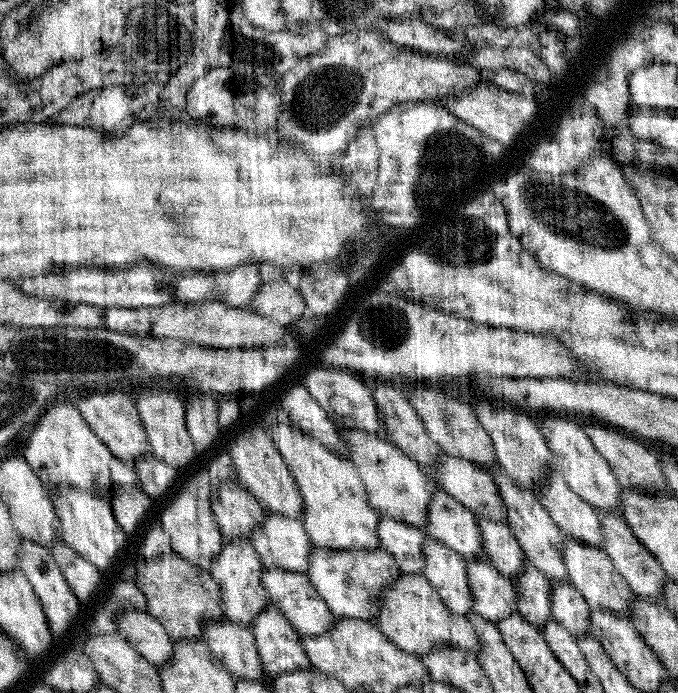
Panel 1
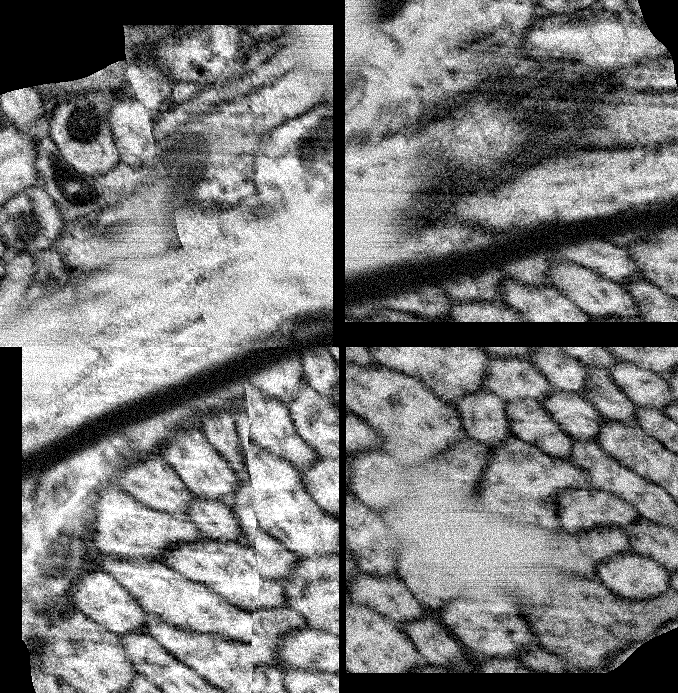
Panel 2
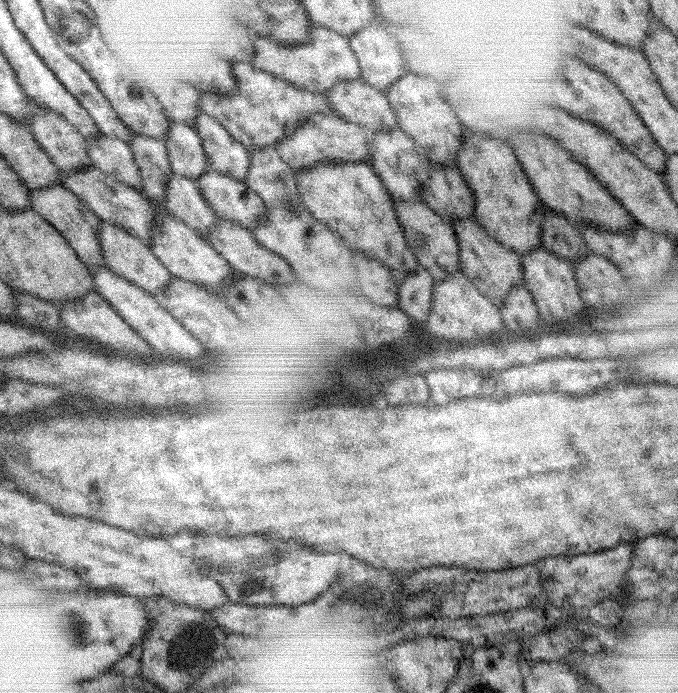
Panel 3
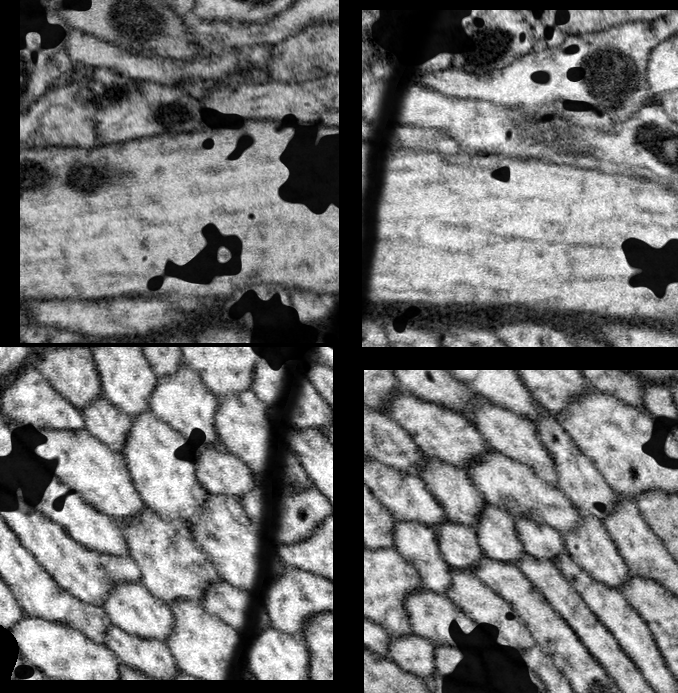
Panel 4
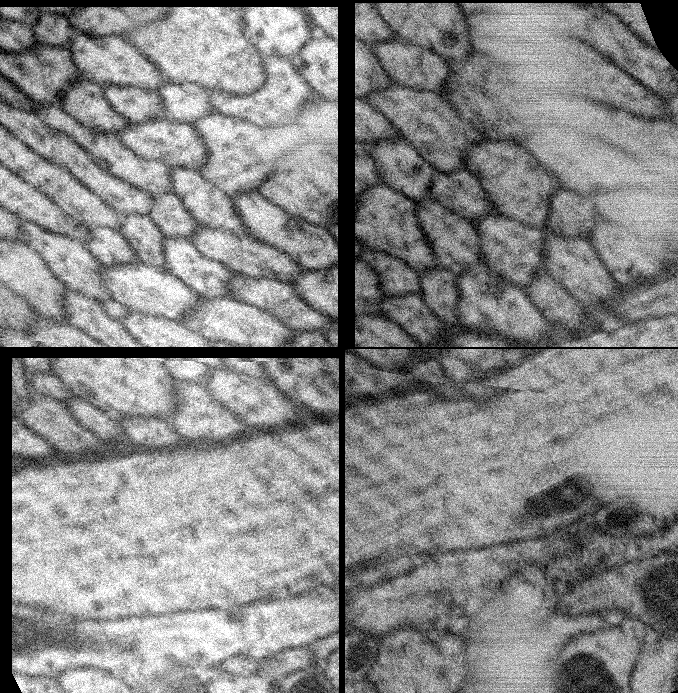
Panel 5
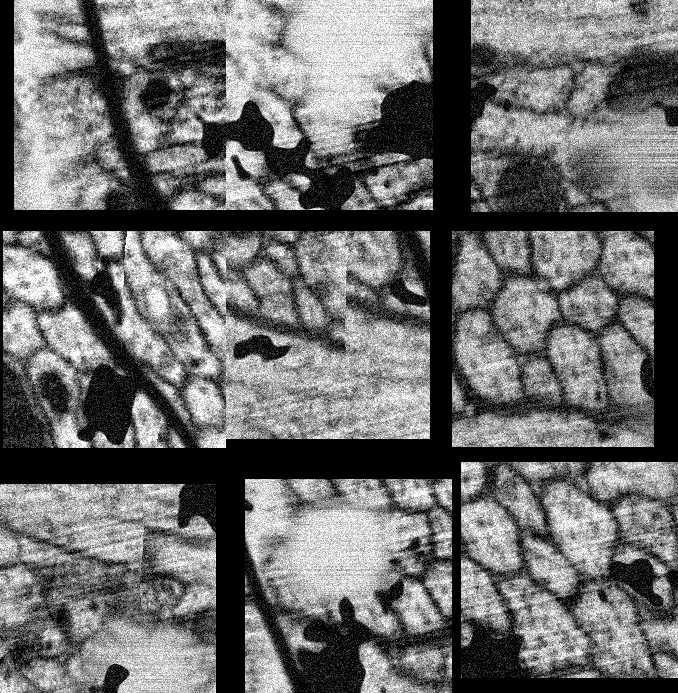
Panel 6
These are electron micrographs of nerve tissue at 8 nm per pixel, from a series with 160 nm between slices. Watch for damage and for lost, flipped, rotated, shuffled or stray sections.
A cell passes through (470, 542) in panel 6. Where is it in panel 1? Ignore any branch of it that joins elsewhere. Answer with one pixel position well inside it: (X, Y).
(279, 641)

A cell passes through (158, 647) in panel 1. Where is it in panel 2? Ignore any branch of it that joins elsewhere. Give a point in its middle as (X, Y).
(306, 648)

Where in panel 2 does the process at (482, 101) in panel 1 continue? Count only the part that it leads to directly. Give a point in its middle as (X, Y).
(381, 50)

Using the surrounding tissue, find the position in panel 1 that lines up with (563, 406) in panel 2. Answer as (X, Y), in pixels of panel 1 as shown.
(461, 558)

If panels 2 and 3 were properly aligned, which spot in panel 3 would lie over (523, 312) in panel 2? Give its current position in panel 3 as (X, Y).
(178, 240)

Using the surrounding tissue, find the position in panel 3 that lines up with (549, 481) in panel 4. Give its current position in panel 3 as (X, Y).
(130, 235)

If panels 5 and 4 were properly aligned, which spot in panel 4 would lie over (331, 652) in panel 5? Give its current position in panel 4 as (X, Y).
(445, 78)

